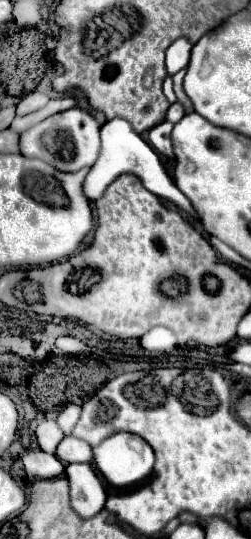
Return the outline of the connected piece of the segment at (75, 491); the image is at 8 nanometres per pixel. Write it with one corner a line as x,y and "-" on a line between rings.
69,464
65,476
71,484
71,506
83,518
95,516
105,506
107,494
91,464

